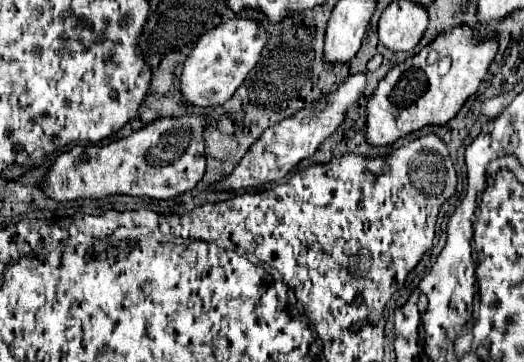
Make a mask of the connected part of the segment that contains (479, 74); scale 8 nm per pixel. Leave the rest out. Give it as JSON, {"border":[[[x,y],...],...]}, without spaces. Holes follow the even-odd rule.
{"border":[[[458,26],[426,44],[416,56],[394,66],[378,82],[376,90],[366,102],[366,142],[370,146],[390,146],[398,138],[418,132],[424,126],[442,126],[452,120],[462,104],[478,90],[496,54],[496,48],[496,38],[476,40],[468,26]],[[444,58],[448,60],[446,68],[442,68]]]}

